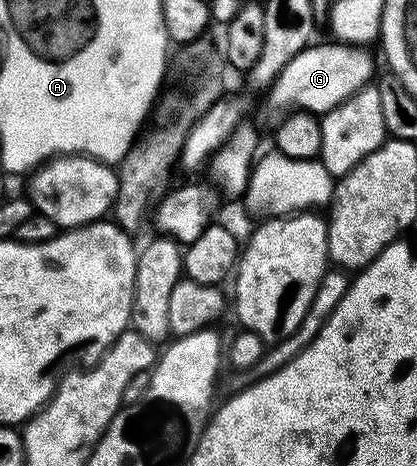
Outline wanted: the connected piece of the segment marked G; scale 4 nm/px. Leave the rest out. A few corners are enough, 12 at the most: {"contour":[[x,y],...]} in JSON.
{"contour":[[308,45],[264,95],[322,116],[374,79],[368,49]]}

